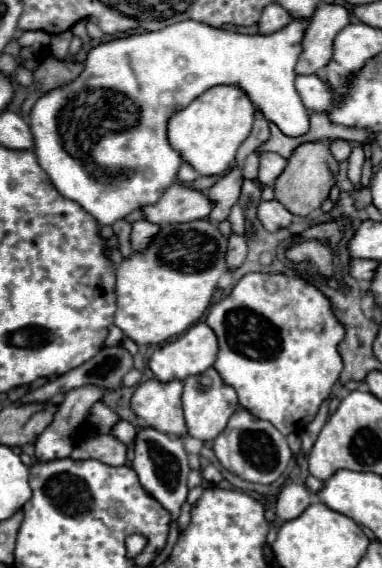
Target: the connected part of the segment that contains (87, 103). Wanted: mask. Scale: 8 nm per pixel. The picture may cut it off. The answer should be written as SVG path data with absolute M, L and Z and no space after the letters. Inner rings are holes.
M188 19L160 31L136 33L92 47L80 77L48 91L32 107L28 125L34 135L38 165L46 171L62 197L82 205L100 225L112 225L134 209L154 205L164 195L164 189L176 183L182 157L168 141L168 121L176 111L188 107L214 85L242 87L252 103L262 109L266 119L276 123L282 133L290 137L306 133L310 127L308 109L304 109L294 87L294 67L300 57L304 25L308 25L308 19L292 19L284 29L270 35L242 35Z

